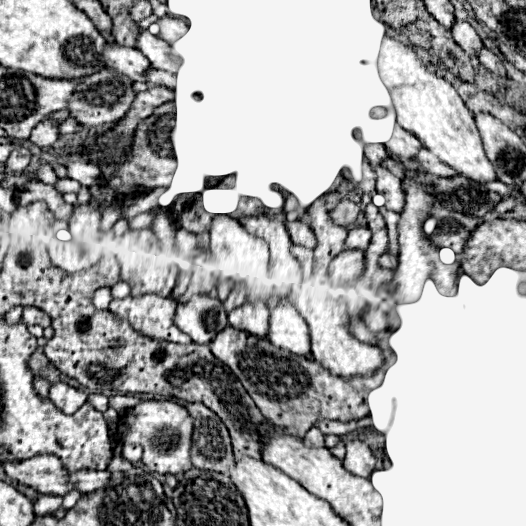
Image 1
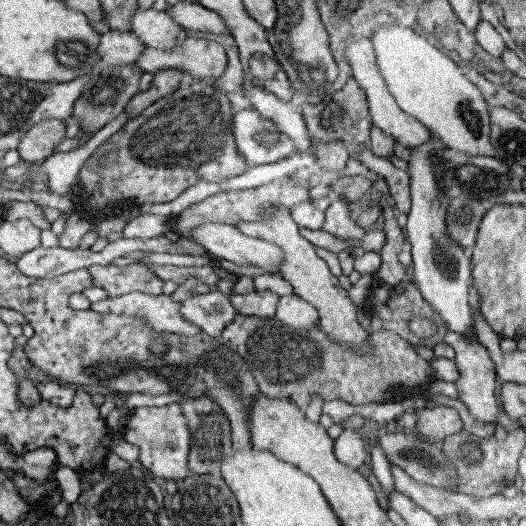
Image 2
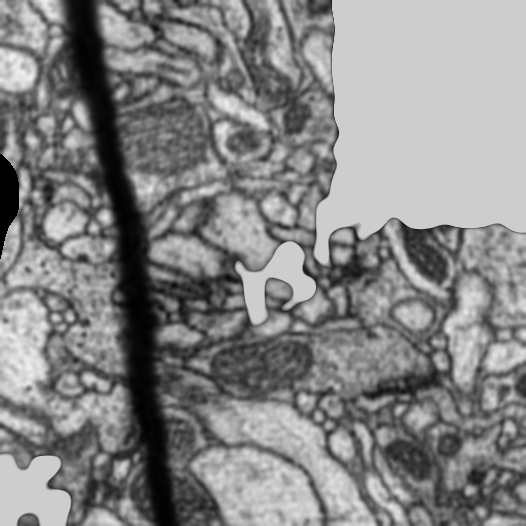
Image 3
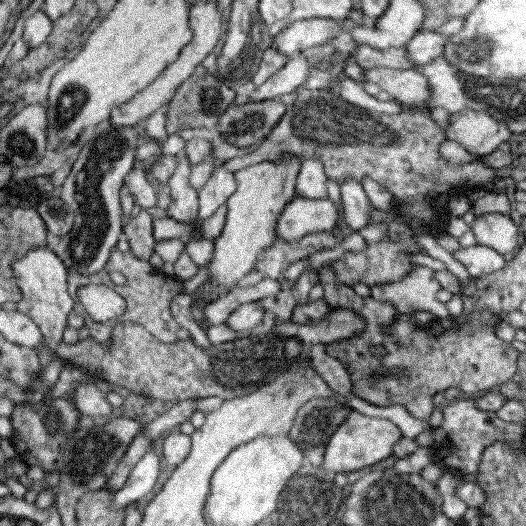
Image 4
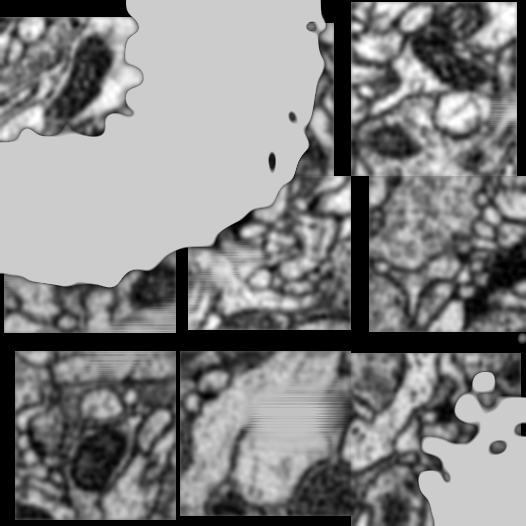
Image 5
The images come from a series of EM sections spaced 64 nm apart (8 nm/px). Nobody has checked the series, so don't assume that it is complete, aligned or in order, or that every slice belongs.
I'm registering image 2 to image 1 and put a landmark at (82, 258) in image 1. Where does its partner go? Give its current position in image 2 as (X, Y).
(54, 271)

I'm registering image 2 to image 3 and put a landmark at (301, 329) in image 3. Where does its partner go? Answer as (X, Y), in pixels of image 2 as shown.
(316, 324)

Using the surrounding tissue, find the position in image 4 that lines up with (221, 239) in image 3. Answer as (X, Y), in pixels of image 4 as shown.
(265, 213)

